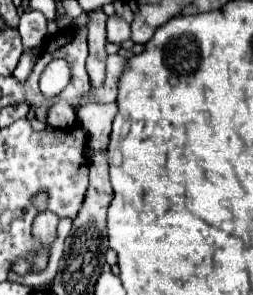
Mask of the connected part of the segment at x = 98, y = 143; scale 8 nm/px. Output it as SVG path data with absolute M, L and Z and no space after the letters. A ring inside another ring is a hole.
M117 101L113 103L87 103L77 109L77 123L87 127L89 131L89 147L93 151L101 151L109 145L109 131L113 117L117 115Z

